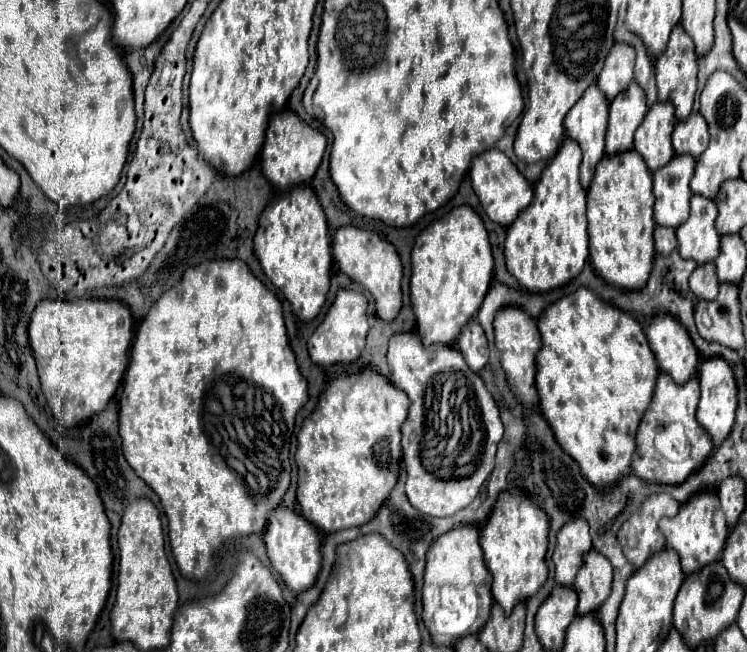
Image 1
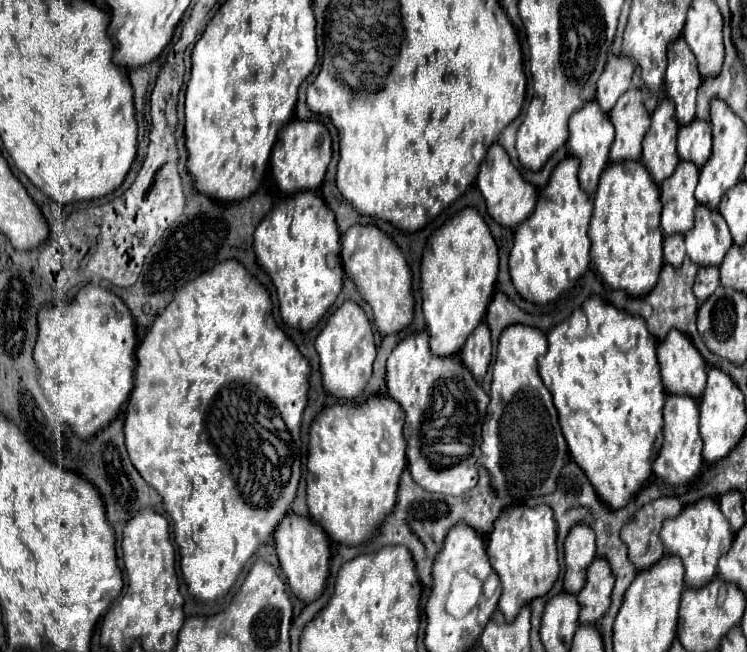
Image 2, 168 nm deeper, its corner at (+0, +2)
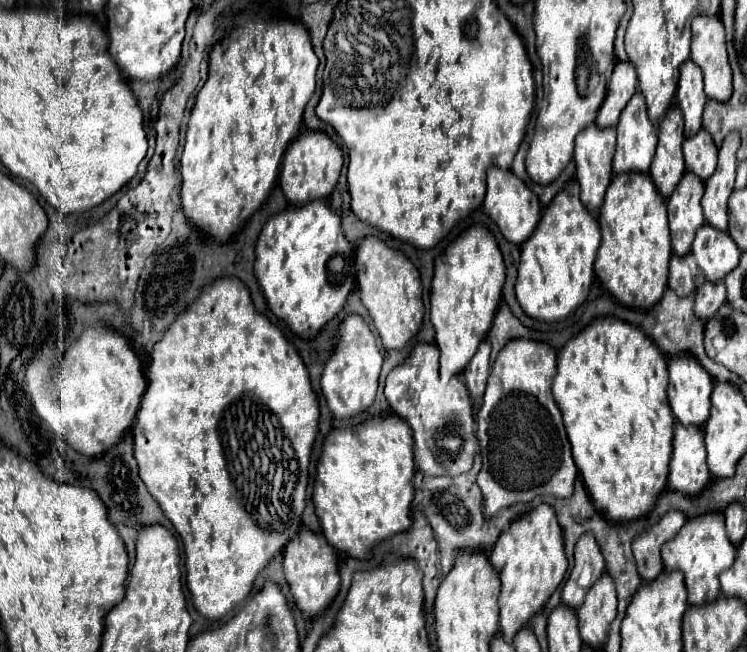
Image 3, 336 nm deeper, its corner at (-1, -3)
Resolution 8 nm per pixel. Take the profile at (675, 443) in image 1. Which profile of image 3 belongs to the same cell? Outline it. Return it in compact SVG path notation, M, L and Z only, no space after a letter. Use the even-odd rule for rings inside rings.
M681 423L675 425L675 441L673 441L673 457L669 463L669 487L681 491L685 495L699 495L711 481L711 473L705 463L705 443L703 431L697 427L685 427Z

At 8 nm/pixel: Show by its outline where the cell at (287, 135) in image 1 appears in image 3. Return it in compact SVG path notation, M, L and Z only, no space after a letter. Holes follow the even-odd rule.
M303 131L287 149L279 173L279 185L293 205L307 205L309 201L329 197L343 169L343 153L323 131Z

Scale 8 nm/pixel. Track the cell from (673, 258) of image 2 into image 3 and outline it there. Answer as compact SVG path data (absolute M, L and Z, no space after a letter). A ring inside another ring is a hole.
M685 255L685 257L671 257L671 273L669 273L669 287L679 295L679 297L687 297L695 291L695 277L697 277L699 269L697 269L697 261L693 261L693 255Z

